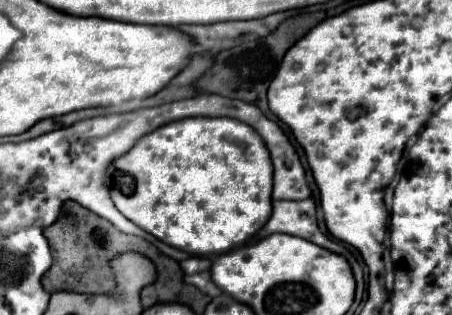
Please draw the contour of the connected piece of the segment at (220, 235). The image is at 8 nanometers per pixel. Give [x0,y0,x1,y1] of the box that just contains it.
[106,118,273,254]

